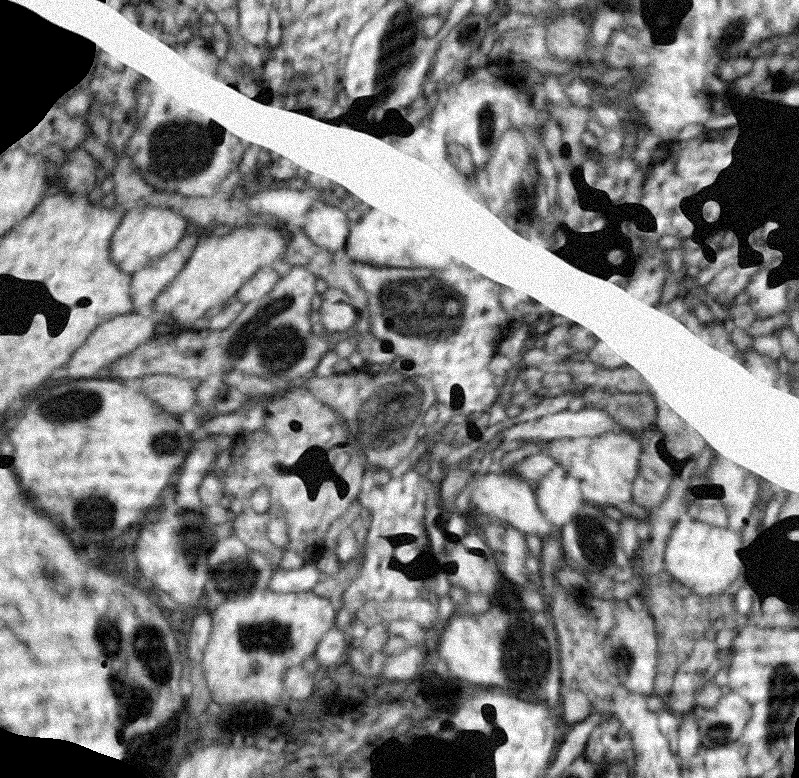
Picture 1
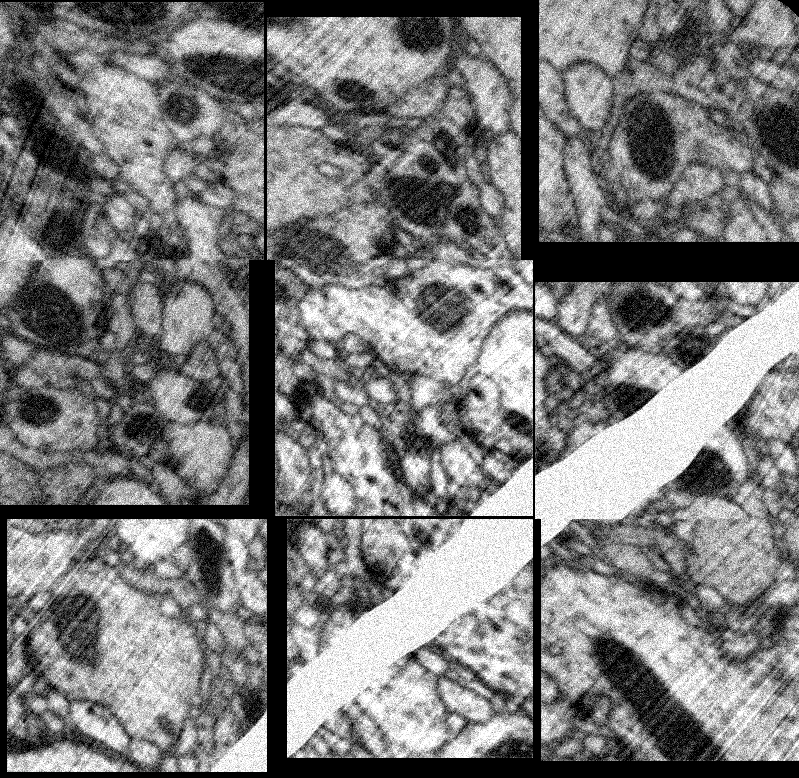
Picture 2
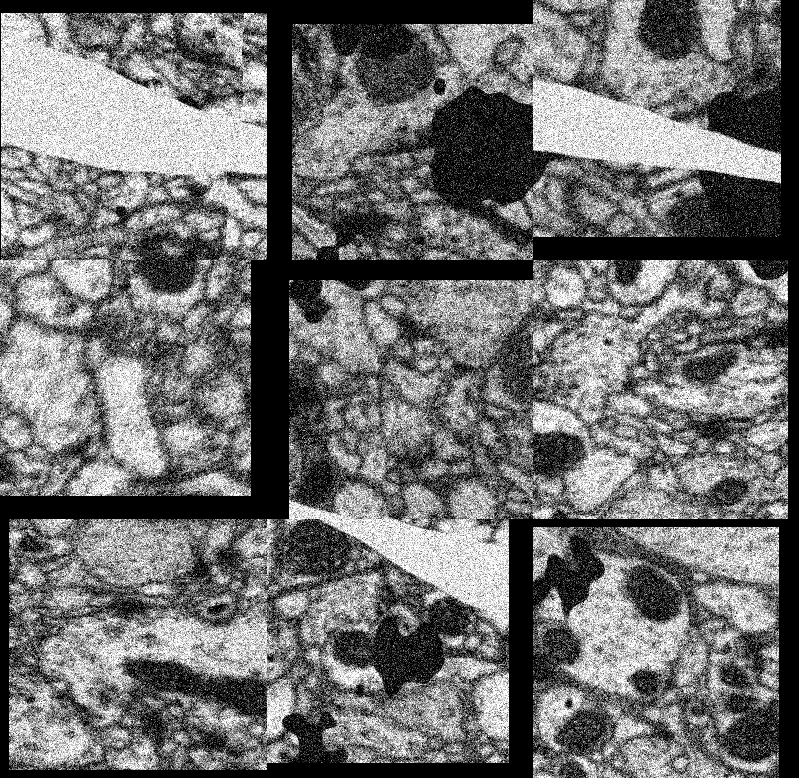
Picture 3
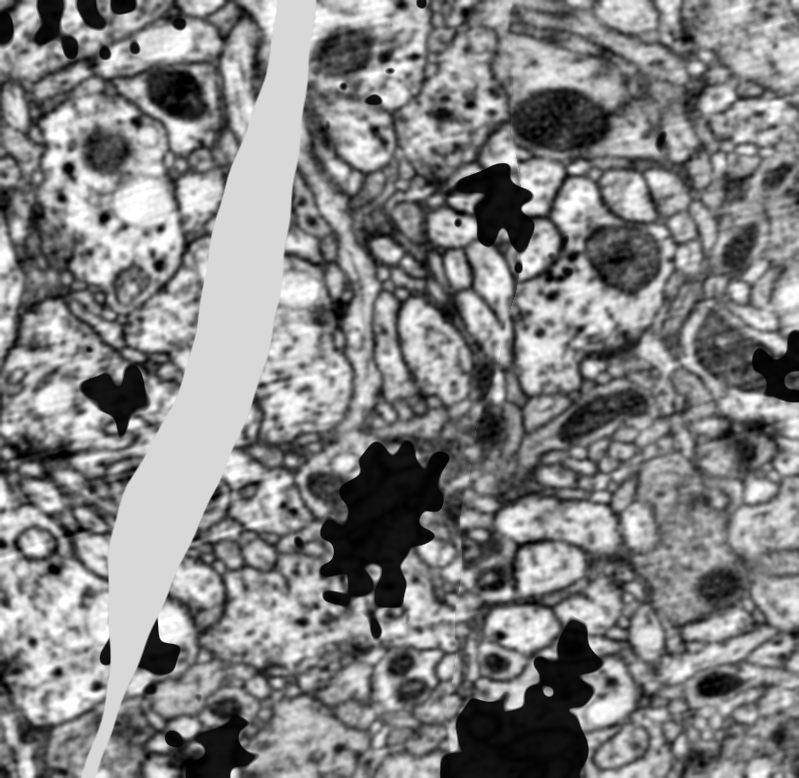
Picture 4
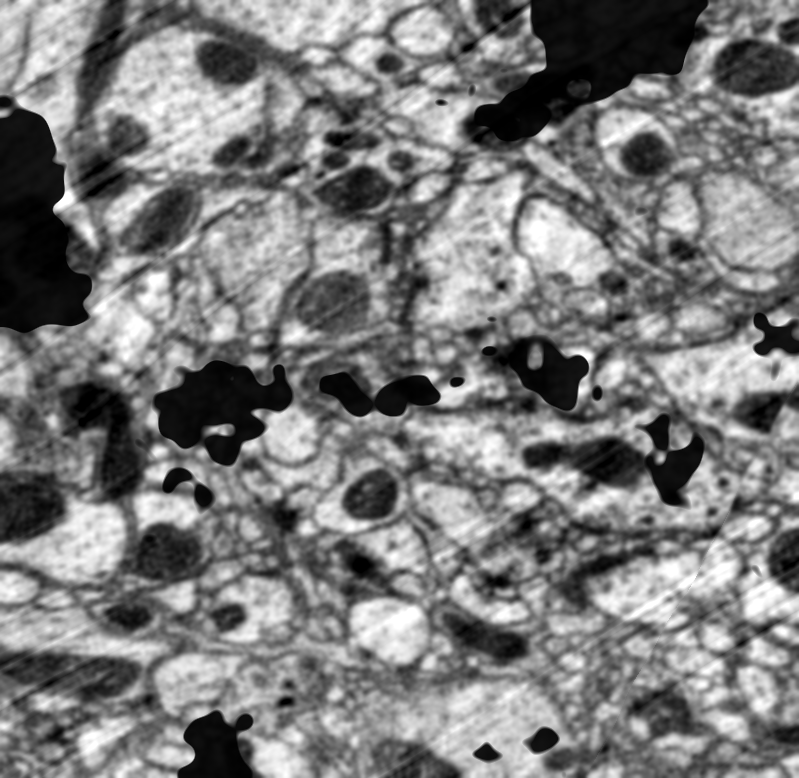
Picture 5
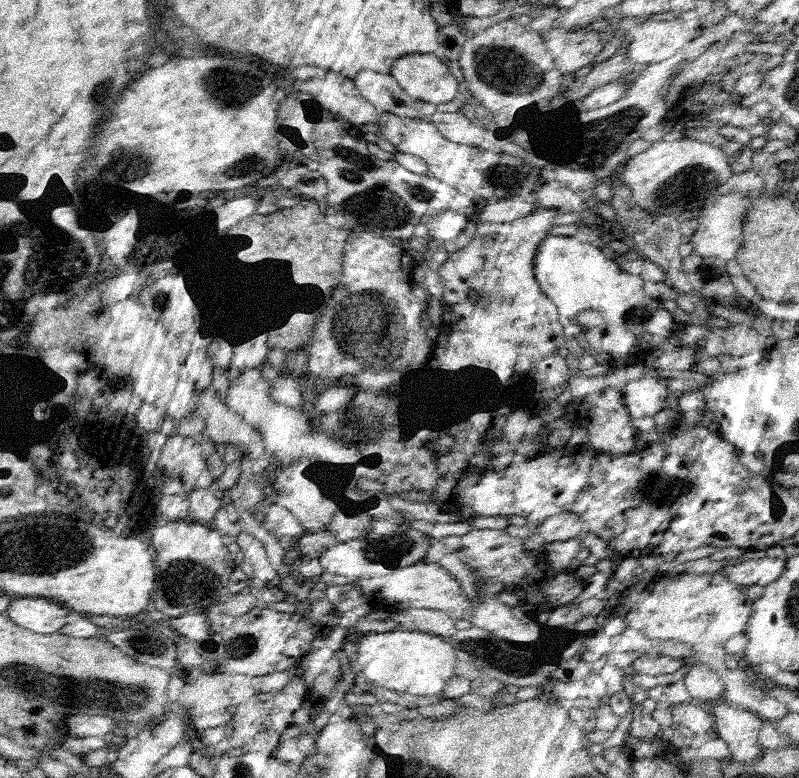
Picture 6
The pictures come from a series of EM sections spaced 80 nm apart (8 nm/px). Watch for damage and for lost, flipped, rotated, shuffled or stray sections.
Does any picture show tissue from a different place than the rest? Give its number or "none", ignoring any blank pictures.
4

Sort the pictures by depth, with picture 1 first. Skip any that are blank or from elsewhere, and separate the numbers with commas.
1, 3, 2, 6, 5

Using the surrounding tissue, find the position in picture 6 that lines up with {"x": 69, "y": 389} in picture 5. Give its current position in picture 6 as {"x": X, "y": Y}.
{"x": 88, "y": 423}

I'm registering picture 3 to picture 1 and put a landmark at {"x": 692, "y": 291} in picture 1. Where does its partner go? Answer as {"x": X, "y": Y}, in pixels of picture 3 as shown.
{"x": 127, "y": 42}

